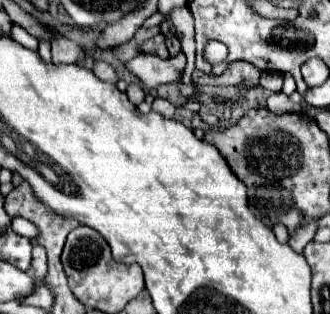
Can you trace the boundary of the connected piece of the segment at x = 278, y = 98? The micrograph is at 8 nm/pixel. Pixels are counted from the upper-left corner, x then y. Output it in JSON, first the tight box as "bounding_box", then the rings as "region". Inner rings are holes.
{"bounding_box":[267,91,295,115],"region":[[[277,91],[267,99],[267,109],[275,115],[283,115],[283,113],[295,111],[295,103],[283,91]]]}

